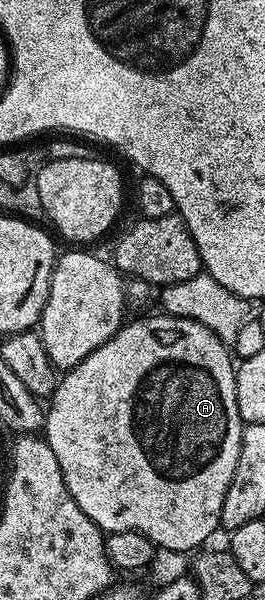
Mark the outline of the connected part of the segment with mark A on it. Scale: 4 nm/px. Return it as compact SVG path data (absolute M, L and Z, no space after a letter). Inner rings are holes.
M142 314L139 315L142 316L139 320L131 319L123 323L112 339L104 342L104 346L100 346L92 354L88 354L84 362L69 369L59 379L58 387L54 389L54 395L49 397L48 407L45 409L44 439L48 446L52 446L52 454L56 454L60 462L64 482L76 506L80 506L80 510L84 510L84 514L88 514L88 518L92 518L94 525L102 529L103 533L132 530L144 534L144 538L153 542L155 549L190 552L193 548L201 549L201 544L214 531L219 531L224 494L228 494L228 486L232 482L232 474L236 474L236 462L240 458L244 425L240 418L240 410L236 406L236 364L232 359L231 349L222 343L220 337L212 334L212 330L200 326L200 322L165 314L146 315L150 314Z

